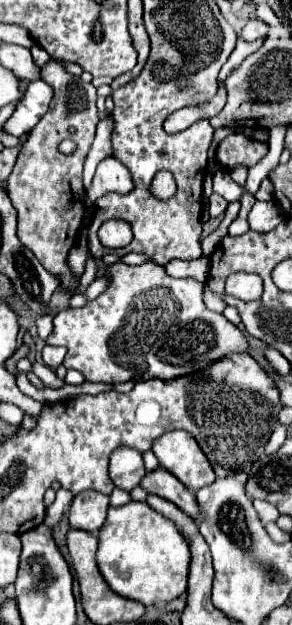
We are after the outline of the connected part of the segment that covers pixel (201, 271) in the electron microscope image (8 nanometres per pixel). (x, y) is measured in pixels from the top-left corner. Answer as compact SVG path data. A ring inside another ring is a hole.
M202 256L196 260L170 260L164 268L178 270L178 272L182 272L182 276L190 276L190 278L204 282L208 276L208 264L210 264L210 260L206 256Z

